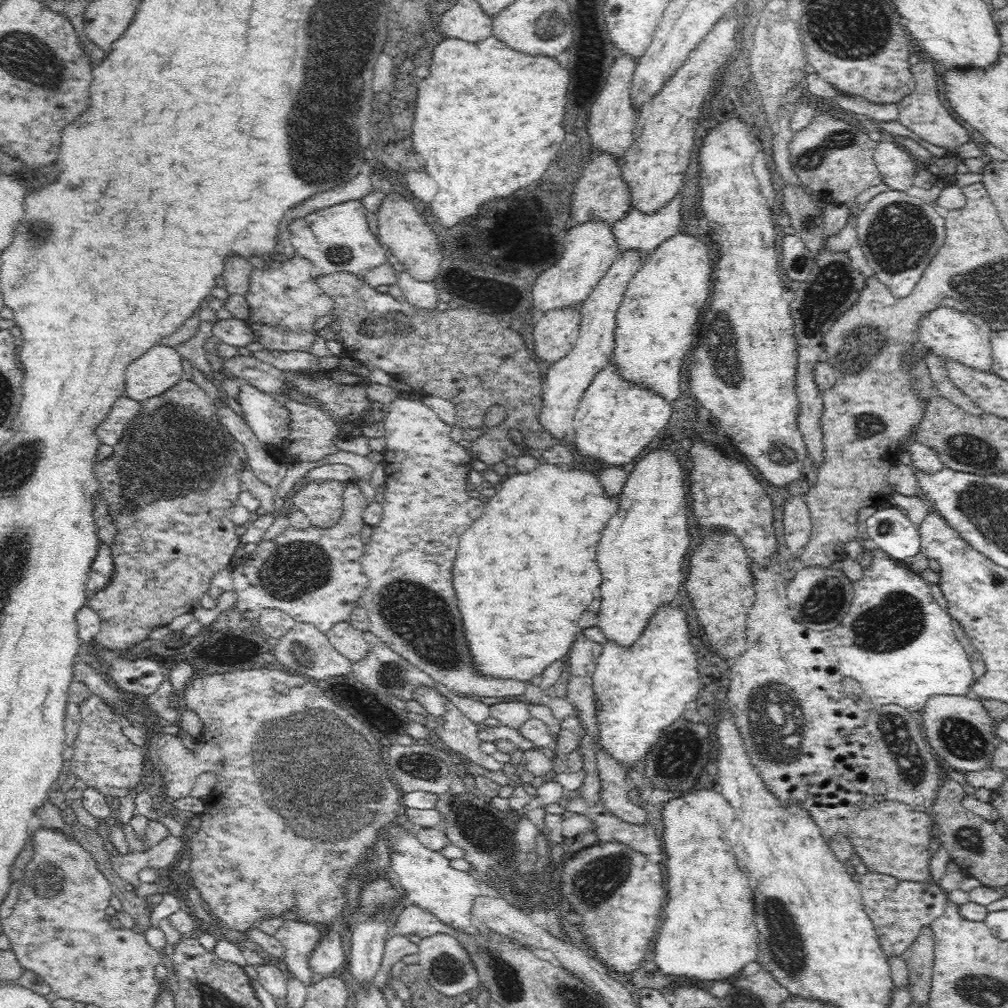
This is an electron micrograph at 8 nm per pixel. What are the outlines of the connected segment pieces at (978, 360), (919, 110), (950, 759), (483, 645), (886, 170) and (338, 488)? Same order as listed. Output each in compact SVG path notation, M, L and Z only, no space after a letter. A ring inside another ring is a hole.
M940 305L924 314L920 322L920 341L934 355L952 357L976 369L991 371L992 331L989 324L979 316Z
M919 62L911 66L911 73L915 80L914 90L907 94L902 100L899 100L898 121L906 128L910 129L915 135L932 146L938 146L946 152L955 152L958 146L967 144L971 139L969 132L961 126L940 100L940 91L938 91L938 79L934 63Z
M953 694L932 695L920 713L926 742L934 754L946 760L950 770L981 771L990 767L993 753L1003 740L996 735L996 721L982 700Z
M541 462L536 464L530 472L519 472L517 474L508 474L502 478L497 484L500 486L494 496L486 502L486 510L484 516L480 516L478 520L474 520L462 534L460 544L458 544L458 554L454 560L454 588L458 592L458 604L460 604L460 612L462 612L462 621L465 625L465 636L471 649L472 659L475 666L488 675L494 675L495 678L512 678L519 680L528 680L528 682L538 683L538 678L550 664L560 659L565 659L576 634L582 629L578 628L578 618L580 614L588 608L588 604L594 600L594 594L598 584L600 584L602 576L600 570L596 566L596 558L594 558L594 550L598 546L600 540L600 532L606 524L606 520L610 518L610 514L614 514L618 510L619 495L608 496L604 494L604 486L600 484L598 476L590 470L590 468L562 468L558 464L550 464L550 462Z
M888 138L878 141L874 148L874 163L882 177L882 182L890 188L902 192L912 192L912 179L920 168L918 161Z
M319 471L317 473L319 476L314 480L304 476L304 482L294 486L287 497L309 518L312 527L331 529L343 520L341 494L345 483L338 479L324 479Z

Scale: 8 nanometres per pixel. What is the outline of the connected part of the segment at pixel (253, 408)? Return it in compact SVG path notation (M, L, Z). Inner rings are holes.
M242 384L239 388L237 400L250 430L254 432L255 437L260 442L269 443L270 446L278 445L292 432L290 412L284 405L278 403L274 394L264 392L250 384Z

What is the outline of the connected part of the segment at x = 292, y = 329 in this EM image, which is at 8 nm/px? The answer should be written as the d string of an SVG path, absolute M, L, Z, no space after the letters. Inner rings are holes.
M297 255L287 263L271 265L267 270L254 268L250 277L250 286L244 295L250 307L250 316L245 322L252 327L252 330L260 333L258 342L265 350L306 350L314 341L317 336L316 330L313 329L316 318L326 316L333 309L332 301L314 282L313 278L320 274L321 272L314 265Z

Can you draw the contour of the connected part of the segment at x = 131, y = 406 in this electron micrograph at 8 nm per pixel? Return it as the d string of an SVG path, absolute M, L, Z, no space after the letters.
M126 396L118 398L110 410L109 416L98 425L96 434L100 442L114 447L123 436L129 422L139 414L141 408L141 401L132 400Z

